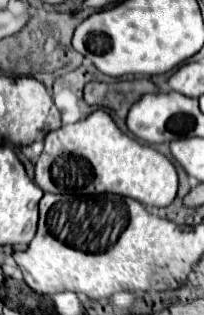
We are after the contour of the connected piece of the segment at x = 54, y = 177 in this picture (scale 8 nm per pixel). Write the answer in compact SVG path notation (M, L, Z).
M98 109L86 119L64 125L58 131L52 131L46 135L44 151L40 153L36 161L36 175L34 183L46 191L46 193L76 193L76 195L96 195L96 193L116 193L124 197L132 197L140 201L142 205L154 205L154 207L166 207L174 201L178 191L178 173L176 167L168 157L164 157L160 151L156 151L150 145L142 145L136 139L128 137L118 129L114 119L104 111Z

